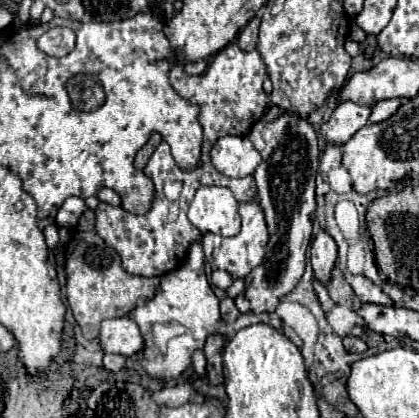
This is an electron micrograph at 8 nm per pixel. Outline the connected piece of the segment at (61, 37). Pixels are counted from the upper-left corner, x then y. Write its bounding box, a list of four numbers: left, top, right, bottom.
[37,27,75,57]

